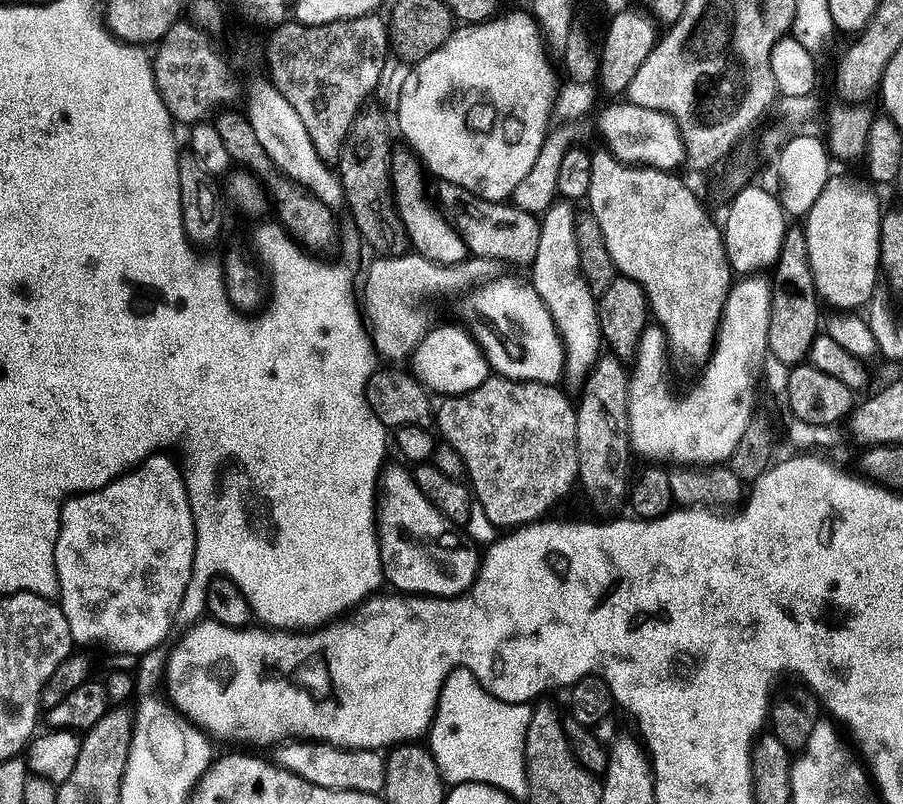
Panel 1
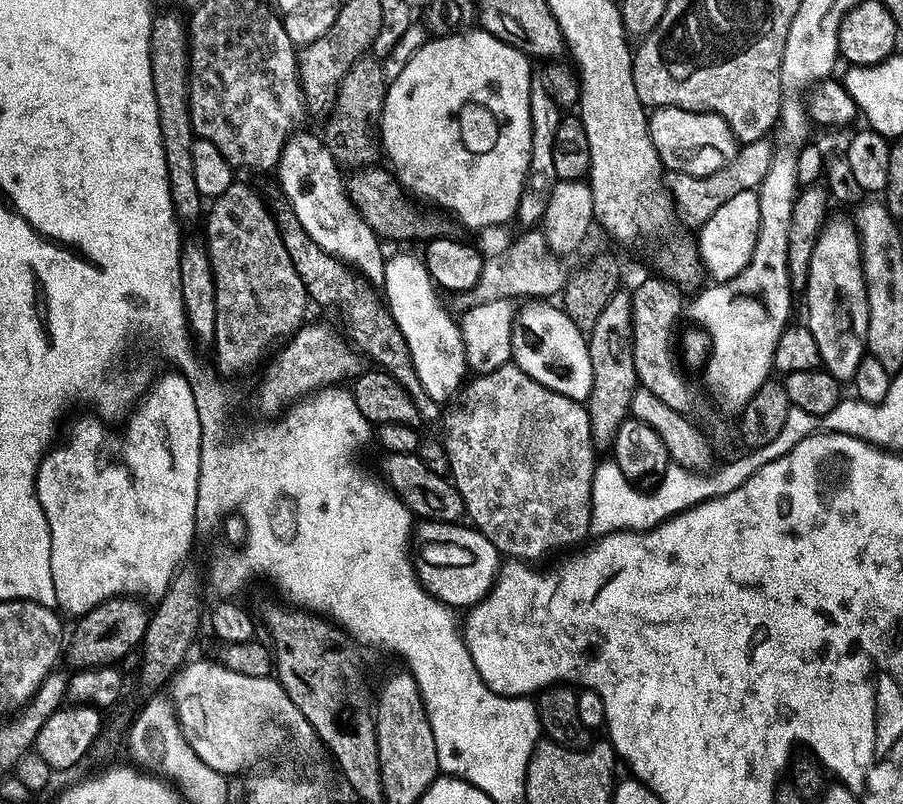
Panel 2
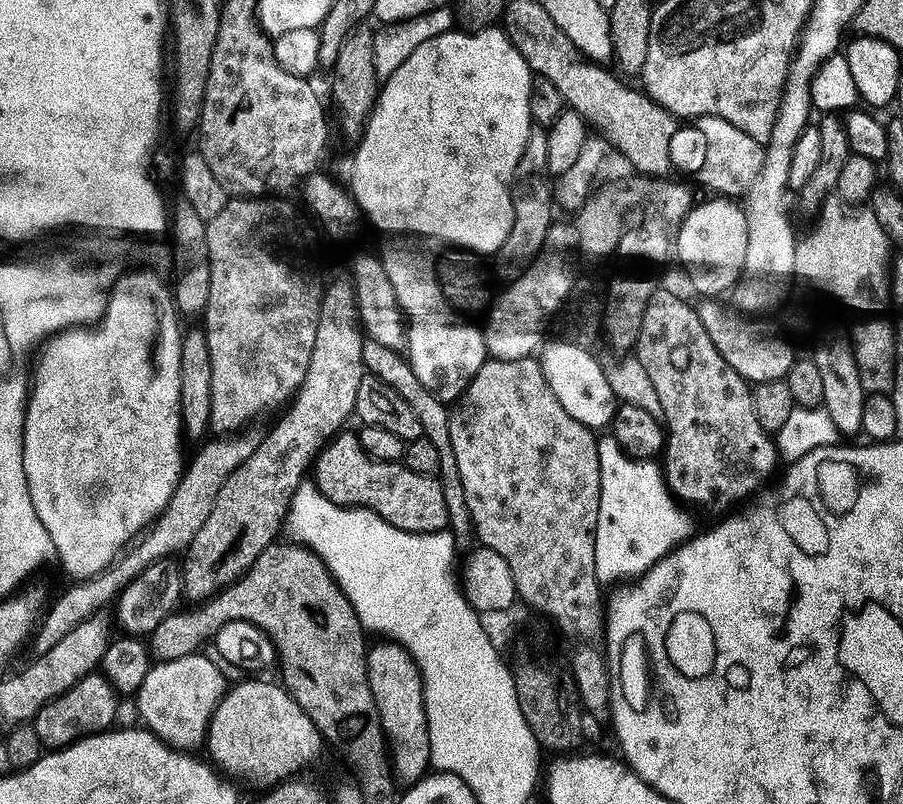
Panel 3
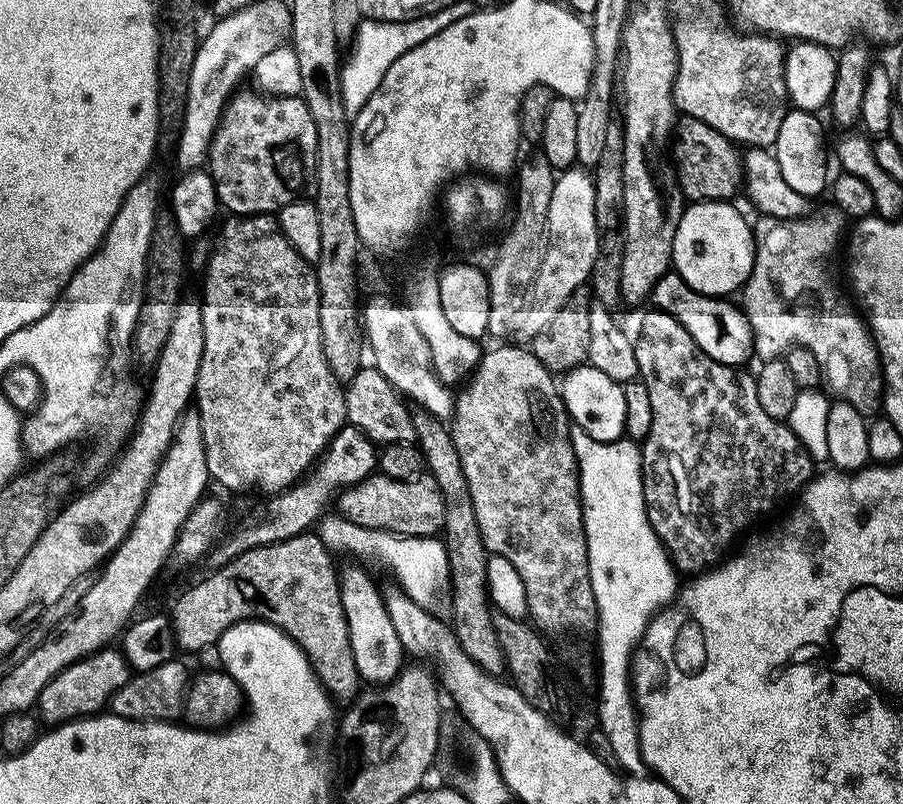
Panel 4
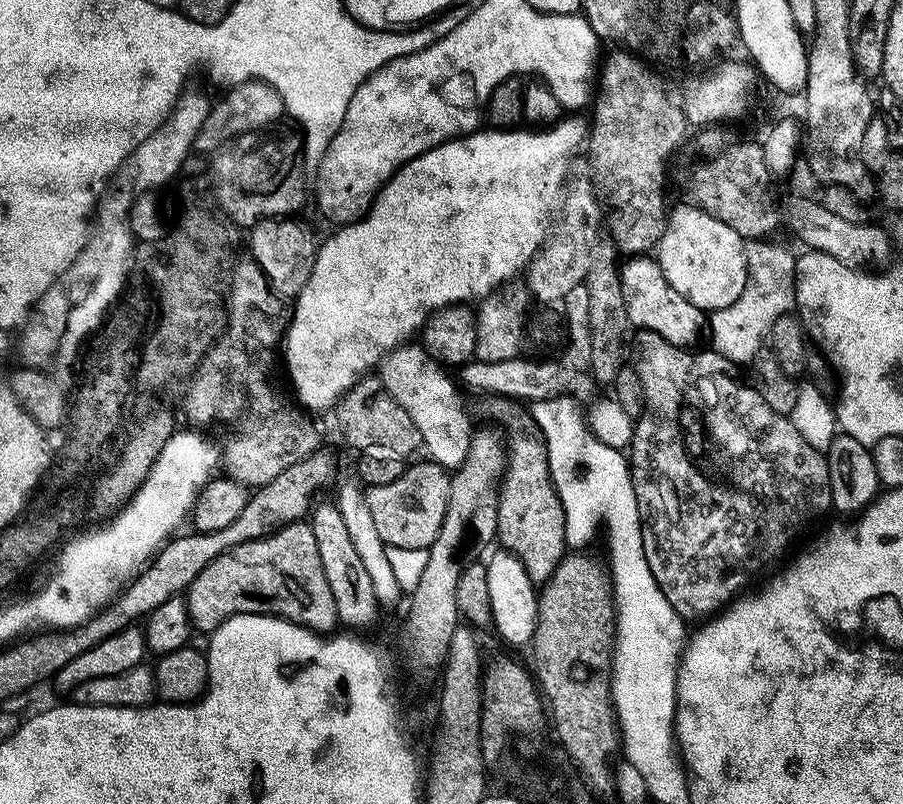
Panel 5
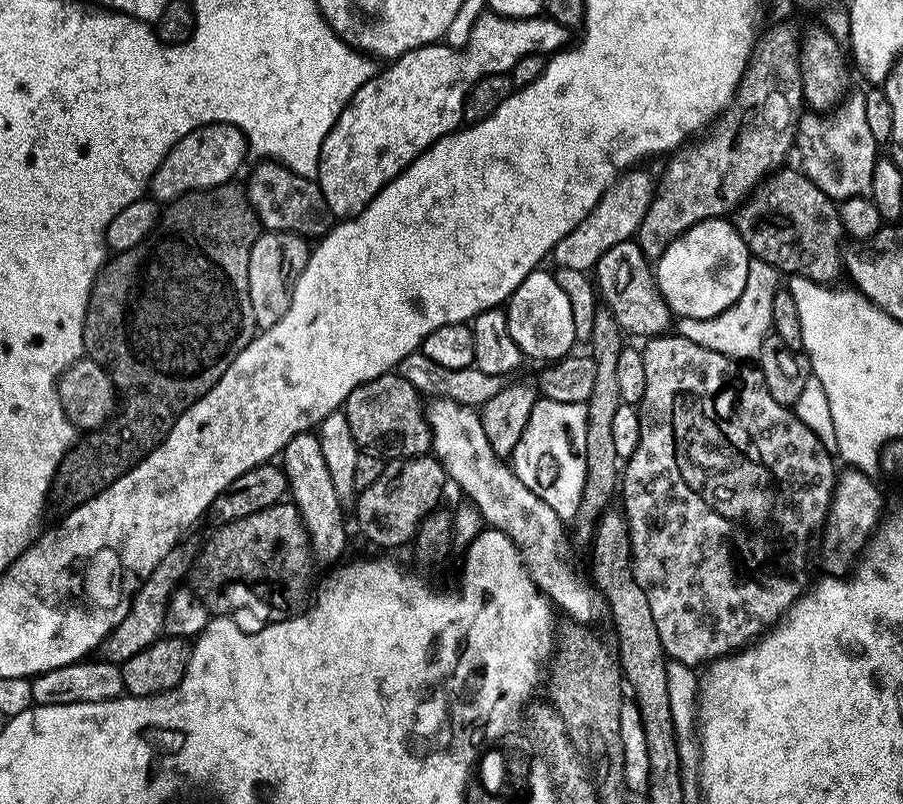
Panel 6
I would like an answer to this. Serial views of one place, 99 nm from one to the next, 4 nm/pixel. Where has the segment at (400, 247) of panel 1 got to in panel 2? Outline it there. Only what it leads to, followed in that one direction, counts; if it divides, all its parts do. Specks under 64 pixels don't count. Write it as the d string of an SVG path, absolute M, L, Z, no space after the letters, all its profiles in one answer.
M364 57L346 74L339 88L335 109L328 118L328 129L322 132L322 139L328 145L330 154L344 170L371 169L375 165L372 163L382 156L380 122L390 81L385 78L383 63L373 58Z

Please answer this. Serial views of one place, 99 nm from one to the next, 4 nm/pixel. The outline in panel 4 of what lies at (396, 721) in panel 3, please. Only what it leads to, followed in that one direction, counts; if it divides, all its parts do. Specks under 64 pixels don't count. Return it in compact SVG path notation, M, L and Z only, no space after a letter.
M348 568L340 572L342 608L350 622L350 646L354 646L354 666L358 666L361 681L368 686L392 684L406 667L406 653L398 630L394 630L394 618L388 613L385 593L368 577L362 568Z

